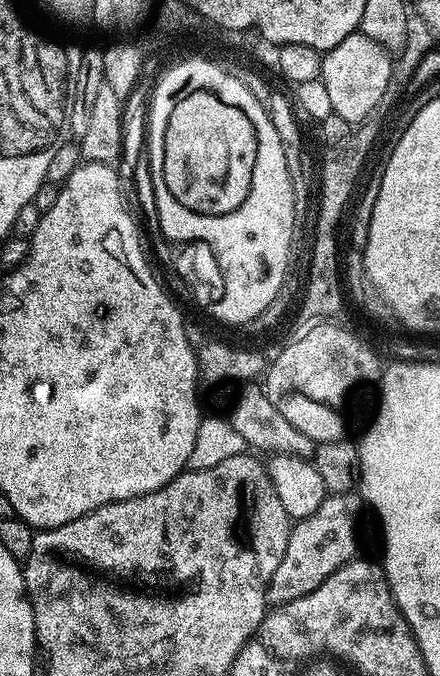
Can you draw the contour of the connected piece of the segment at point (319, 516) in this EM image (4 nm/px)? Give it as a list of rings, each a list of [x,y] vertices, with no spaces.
[[[359,491],[330,494],[314,514],[293,525],[286,554],[278,564],[278,570],[274,570],[274,578],[270,578],[268,583],[266,598],[269,605],[294,602],[294,598],[302,598],[310,594],[310,590],[318,590],[318,586],[322,586],[322,582],[326,582],[334,570],[348,564],[357,555],[356,524],[362,510],[364,503]]]

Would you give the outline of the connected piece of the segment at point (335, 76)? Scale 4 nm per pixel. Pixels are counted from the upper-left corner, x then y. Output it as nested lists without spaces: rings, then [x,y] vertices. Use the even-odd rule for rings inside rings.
[[[359,30],[351,32],[338,46],[323,53],[324,61],[320,71],[320,81],[330,93],[330,106],[335,119],[345,120],[350,126],[367,121],[375,108],[379,109],[391,80],[393,57],[387,48],[383,48],[374,38],[366,38]]]

